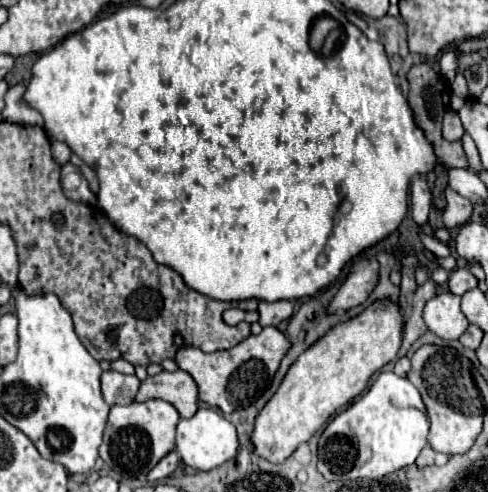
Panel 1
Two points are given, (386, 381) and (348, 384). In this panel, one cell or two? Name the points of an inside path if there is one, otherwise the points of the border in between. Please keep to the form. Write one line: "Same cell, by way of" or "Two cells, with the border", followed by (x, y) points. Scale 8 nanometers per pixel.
Two cells, with the border (322, 431), (328, 425), (328, 421), (338, 411), (345, 409), (354, 399), (360, 397), (371, 385), (373, 378), (380, 371), (384, 370)

